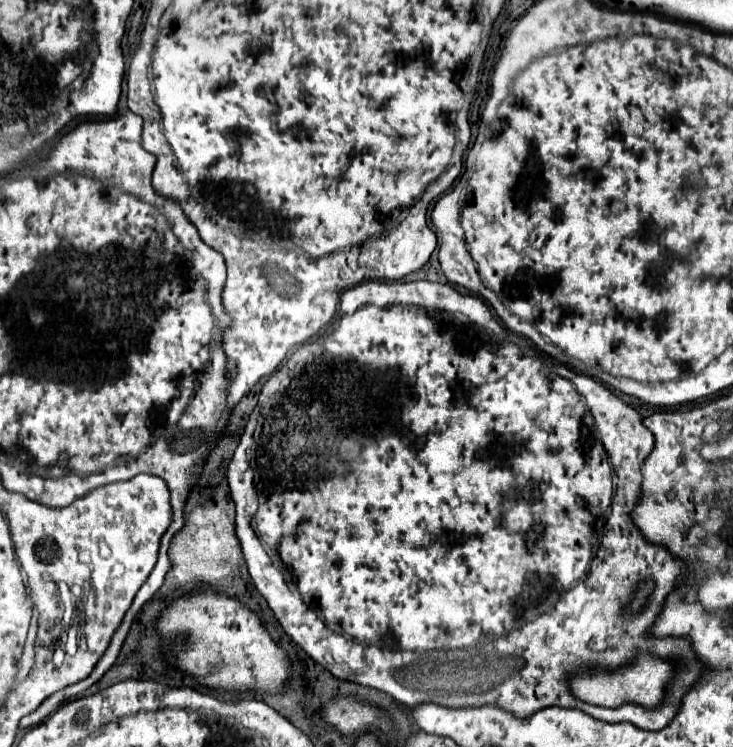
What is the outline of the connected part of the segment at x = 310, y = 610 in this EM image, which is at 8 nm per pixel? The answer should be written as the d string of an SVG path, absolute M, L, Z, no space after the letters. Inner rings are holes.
M426 280L391 281L381 282L381 284L363 282L359 286L347 288L341 294L339 312L347 314L347 316L343 316L337 322L335 330L321 342L321 346L316 346L320 341L310 343L307 349L298 350L289 359L296 364L300 361L313 362L309 364L307 370L303 370L305 372L303 376L301 374L289 376L289 384L271 396L269 404L261 410L259 434L255 429L260 410L259 408L254 409L241 435L241 442L227 468L231 496L237 506L237 538L241 540L249 574L251 574L257 590L267 598L269 608L273 610L273 614L279 620L279 624L283 626L283 630L293 638L293 642L297 642L315 662L319 662L323 668L327 668L335 678L351 680L355 684L381 690L381 692L389 694L391 698L395 698L397 702L407 704L407 706L415 706L419 702L443 702L447 706L483 706L487 702L495 702L497 706L511 710L517 718L527 718L533 712L547 708L547 706L563 706L563 708L585 710L593 718L605 720L605 722L631 722L643 730L665 728L665 724L669 724L673 720L673 716L677 714L681 696L691 686L687 678L697 680L703 674L703 666L695 658L693 648L687 640L683 640L683 638L657 640L649 634L651 624L655 622L657 614L661 612L665 596L679 584L681 576L685 574L685 564L681 560L671 558L671 554L665 548L645 542L645 538L637 530L630 517L631 508L635 506L639 492L641 492L639 466L651 454L653 442L655 442L653 434L641 424L639 414L631 406L627 406L623 400L619 400L603 384L591 380L589 376L575 374L575 370L567 368L565 364L557 364L557 368L555 368L557 374L555 374L549 366L543 364L543 360L531 346L521 348L509 340L491 338L491 334L487 334L487 330L491 330L497 336L507 336L507 332L495 320L495 316L489 314L489 306L477 296L459 294L449 284L435 284L435 282ZM579 394L585 396L595 422ZM607 454L609 454L613 470L613 492L611 492L611 466L607 462ZM609 504L611 504L611 514L604 527L597 556L593 558L593 540L599 538L599 516L603 512L607 512ZM647 578L653 580L653 588L655 588L651 592L651 600L647 602L647 606L643 610L631 612L628 605L633 602L633 598L639 590L639 584L647 582ZM525 652L533 652L533 662L531 662L533 678L511 678L511 682L503 682L503 686L499 686L499 682L495 682L495 686L487 686L487 690L427 690L427 684L437 684L437 682L501 680L501 676L505 676L505 668L507 668L507 672L513 670L519 674L519 670L523 670ZM637 654L653 654L657 658L663 658L663 660L669 660L671 664L675 664L675 676L665 686L665 698L663 698L661 706L657 706L657 708L645 708L641 704L621 704L619 708L587 704L573 696L571 688L567 686L567 678L541 678L541 674L539 674L539 668L543 670L543 674L551 674L551 670L567 670L567 674L571 674L571 676L585 668L617 670L619 666L629 664Z

